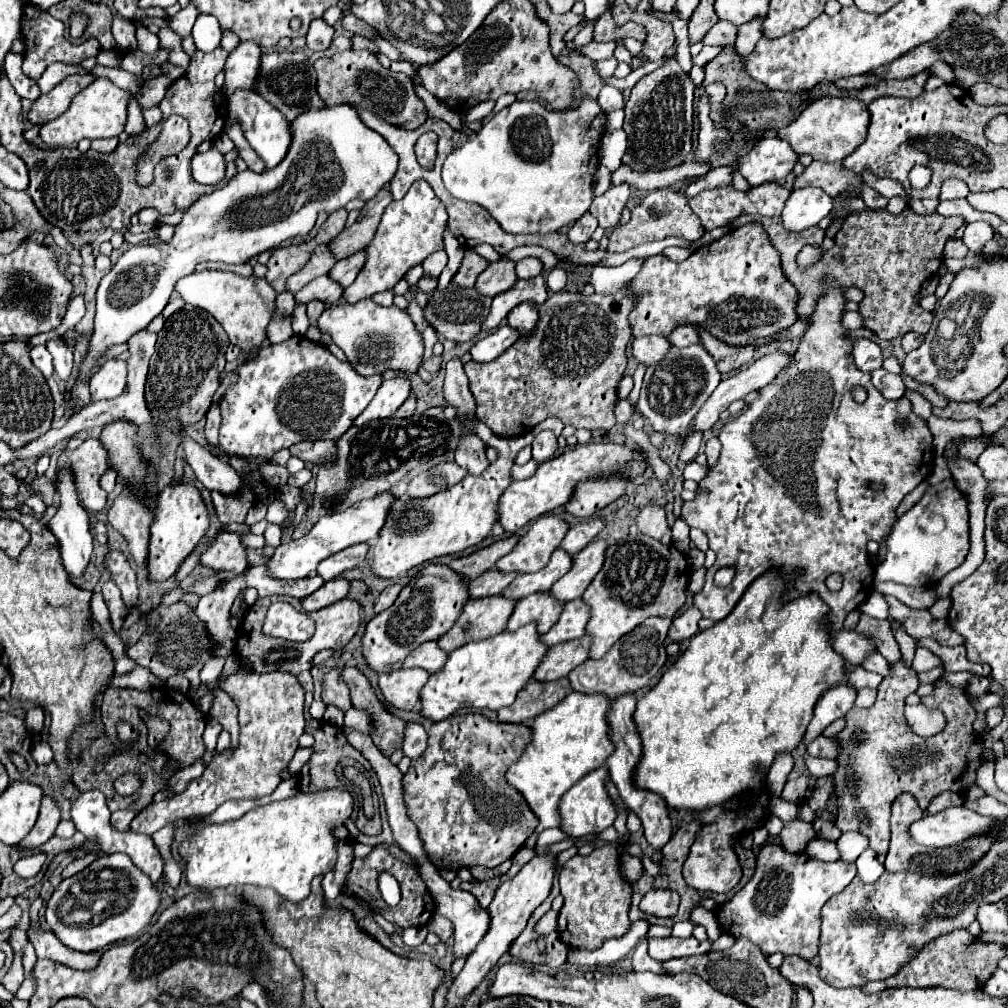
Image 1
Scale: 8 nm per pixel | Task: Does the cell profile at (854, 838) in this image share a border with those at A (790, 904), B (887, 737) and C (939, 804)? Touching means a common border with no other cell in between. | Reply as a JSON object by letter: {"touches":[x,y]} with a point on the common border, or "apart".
{"A":{"touches":[847,861]},"B":{"touches":[860,833]},"C":"apart"}

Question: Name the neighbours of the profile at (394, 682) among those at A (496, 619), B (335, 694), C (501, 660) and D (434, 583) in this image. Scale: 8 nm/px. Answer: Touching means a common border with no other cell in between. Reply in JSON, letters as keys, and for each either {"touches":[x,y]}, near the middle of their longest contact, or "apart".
{"A":"apart","B":"apart","C":{"touches":[419,692]},"D":{"touches":[390,671]}}

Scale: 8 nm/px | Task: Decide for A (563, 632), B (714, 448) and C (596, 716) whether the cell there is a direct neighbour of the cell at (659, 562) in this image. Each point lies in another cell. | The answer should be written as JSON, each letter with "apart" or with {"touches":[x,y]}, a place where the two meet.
{"A":{"touches":[588,614]},"B":"apart","C":"apart"}

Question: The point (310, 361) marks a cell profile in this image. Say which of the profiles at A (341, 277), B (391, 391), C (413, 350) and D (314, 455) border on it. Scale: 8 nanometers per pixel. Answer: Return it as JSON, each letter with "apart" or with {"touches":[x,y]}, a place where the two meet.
{"A":"apart","B":{"touches":[368,404]},"C":{"touches":[359,373]},"D":{"touches":[312,440]}}

